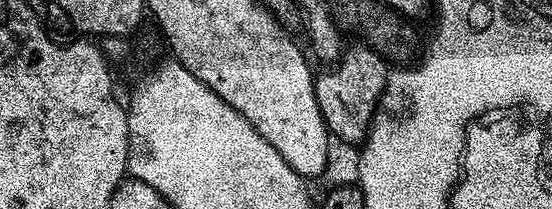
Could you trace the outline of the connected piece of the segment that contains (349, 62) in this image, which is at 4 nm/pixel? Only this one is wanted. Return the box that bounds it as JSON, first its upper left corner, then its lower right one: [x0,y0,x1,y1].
[313,44,391,146]

